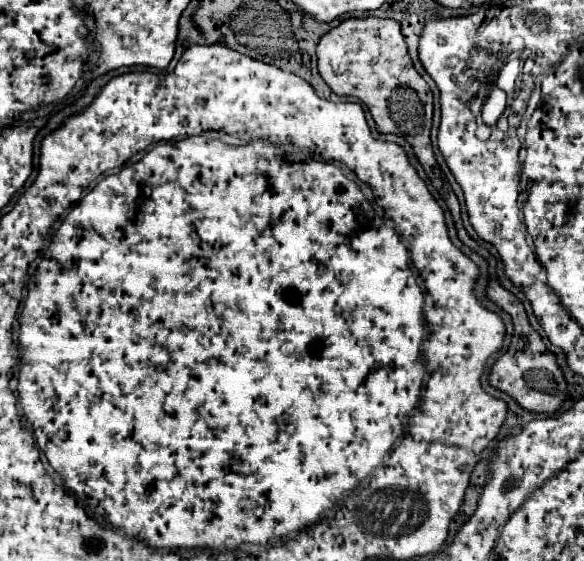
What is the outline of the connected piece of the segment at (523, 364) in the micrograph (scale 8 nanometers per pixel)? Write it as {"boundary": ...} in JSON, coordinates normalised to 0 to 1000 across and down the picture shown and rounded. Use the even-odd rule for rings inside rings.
{"boundary":[[[837,494],[837,515],[834,519],[837,519],[837,529],[851,544],[858,544],[878,565],[878,576],[882,576],[882,594],[878,594],[875,615],[872,615],[868,629],[861,629],[851,640],[851,647],[844,651],[841,668],[837,668],[837,683],[844,690],[858,693],[861,701],[875,704],[902,733],[933,736],[933,740],[950,736],[971,715],[971,679],[967,679],[967,668],[961,665],[961,654],[954,647],[950,629],[937,626],[926,597],[906,579],[896,540],[875,519],[868,519],[854,504],[854,497]]]}

